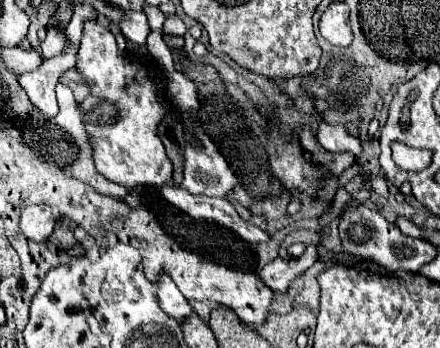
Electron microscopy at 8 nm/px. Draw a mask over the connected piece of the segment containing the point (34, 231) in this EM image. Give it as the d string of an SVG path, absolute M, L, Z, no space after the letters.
M26 206L20 212L20 232L34 242L46 242L52 234L54 222L50 206Z

